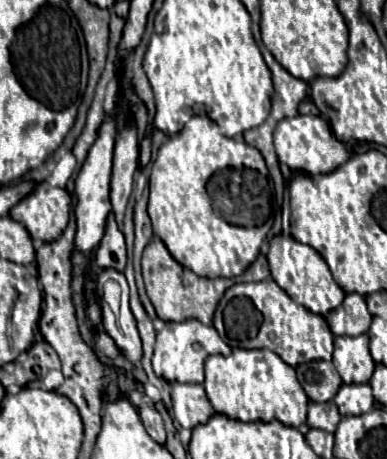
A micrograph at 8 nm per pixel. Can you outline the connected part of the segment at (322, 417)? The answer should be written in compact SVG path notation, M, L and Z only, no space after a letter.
M333 401L327 403L309 403L309 413L307 413L307 425L309 427L317 427L317 429L325 429L325 431L335 431L337 423L339 423L341 415L339 409Z

